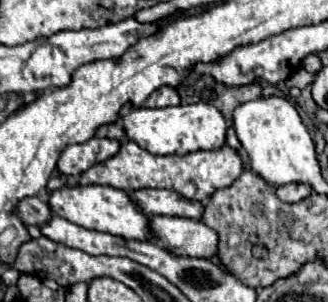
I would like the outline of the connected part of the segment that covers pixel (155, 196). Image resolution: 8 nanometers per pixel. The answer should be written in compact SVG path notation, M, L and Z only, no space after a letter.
M145 188L131 194L131 198L145 210L145 214L165 214L165 216L183 216L183 218L201 218L205 212L205 204L197 200L189 200L173 190L155 190Z

